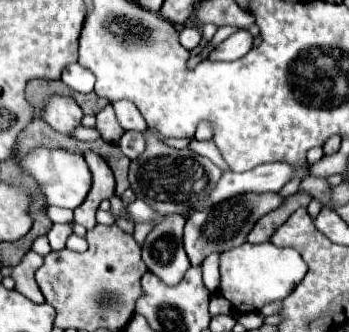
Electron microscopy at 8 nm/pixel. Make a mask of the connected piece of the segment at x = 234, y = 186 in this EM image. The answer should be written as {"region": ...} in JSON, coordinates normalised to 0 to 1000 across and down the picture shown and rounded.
{"region":[[[762,491],[705,521],[648,515],[636,521],[636,539],[625,545],[602,593],[590,593],[590,617],[619,617],[693,581],[797,581],[831,539],[871,539],[883,527],[883,509],[888,497],[831,503],[825,491]]]}

